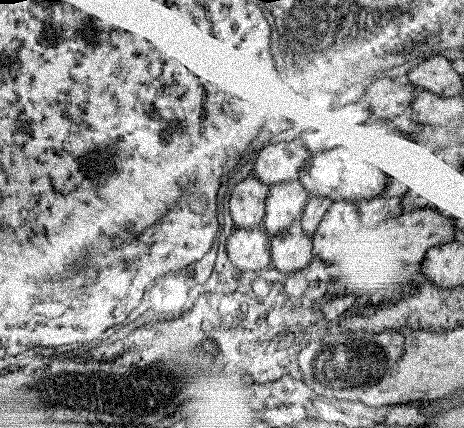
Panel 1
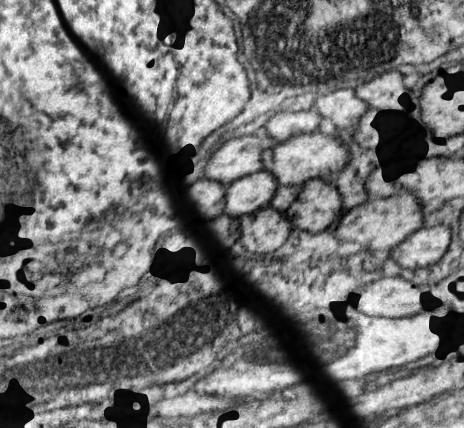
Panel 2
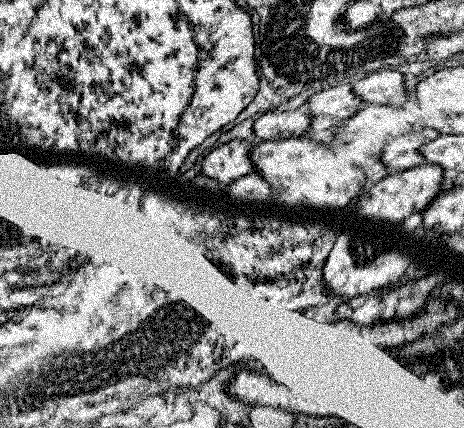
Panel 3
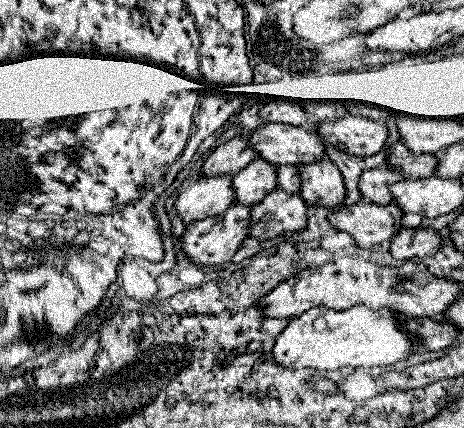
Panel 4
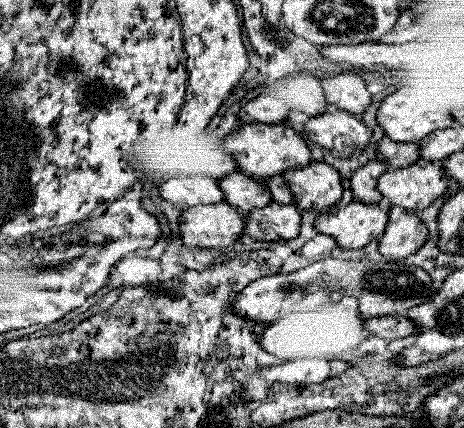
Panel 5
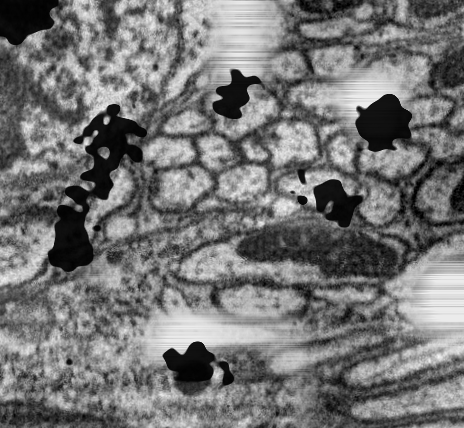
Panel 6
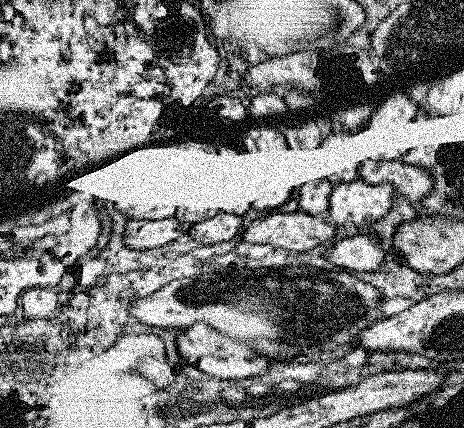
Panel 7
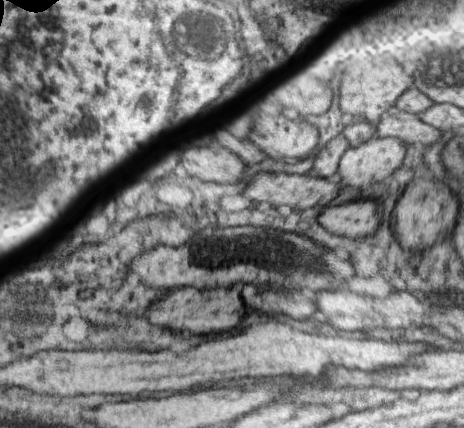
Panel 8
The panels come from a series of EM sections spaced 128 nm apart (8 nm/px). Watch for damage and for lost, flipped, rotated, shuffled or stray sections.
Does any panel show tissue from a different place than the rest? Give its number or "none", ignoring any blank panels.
none

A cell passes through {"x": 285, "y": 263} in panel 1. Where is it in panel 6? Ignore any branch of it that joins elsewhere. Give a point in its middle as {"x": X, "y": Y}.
{"x": 240, "y": 185}

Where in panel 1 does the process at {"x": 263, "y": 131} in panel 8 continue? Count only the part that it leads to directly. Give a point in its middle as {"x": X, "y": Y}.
{"x": 338, "y": 232}

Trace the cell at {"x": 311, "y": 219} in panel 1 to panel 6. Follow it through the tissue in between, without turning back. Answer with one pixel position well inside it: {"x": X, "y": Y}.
{"x": 252, "y": 150}

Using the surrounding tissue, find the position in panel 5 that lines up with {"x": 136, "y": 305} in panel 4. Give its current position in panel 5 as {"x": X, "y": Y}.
{"x": 145, "y": 293}

